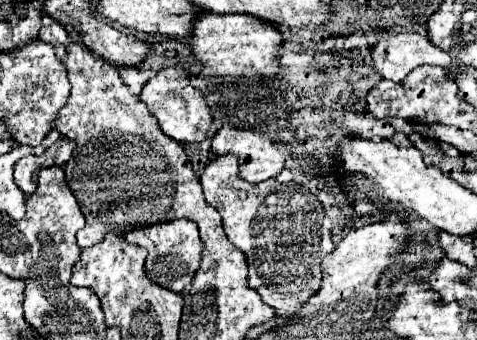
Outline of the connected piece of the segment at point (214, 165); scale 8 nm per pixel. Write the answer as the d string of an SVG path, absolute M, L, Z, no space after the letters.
M218 156L210 160L200 176L204 198L210 206L214 206L224 222L224 230L228 240L240 248L246 254L248 268L250 268L250 286L262 296L262 300L276 308L280 314L294 316L298 308L310 300L312 292L320 290L320 264L326 254L332 252L334 244L330 240L332 234L326 234L322 240L304 240L300 232L292 232L292 212L296 212L296 180L292 182L278 182L278 180L266 180L260 184L248 184L238 176L238 160L236 156Z

